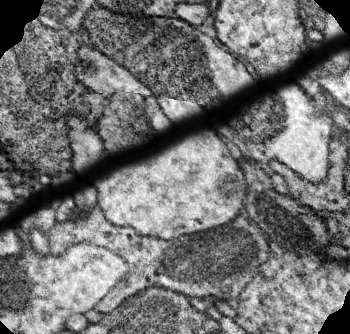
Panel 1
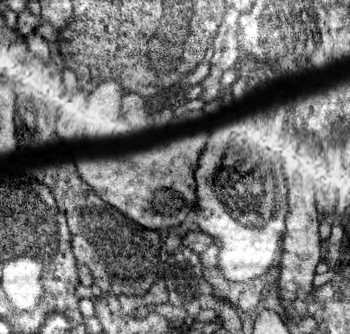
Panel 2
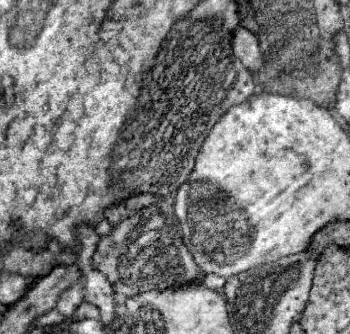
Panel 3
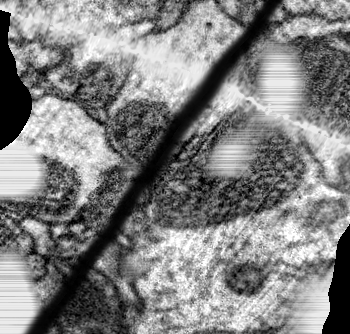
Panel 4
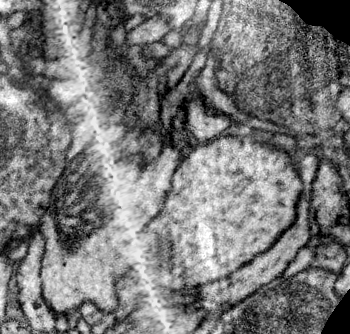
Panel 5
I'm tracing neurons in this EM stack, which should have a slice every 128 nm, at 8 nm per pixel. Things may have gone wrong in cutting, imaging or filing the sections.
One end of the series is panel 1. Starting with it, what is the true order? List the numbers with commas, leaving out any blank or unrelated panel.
1, 2, 5, 4, 3

